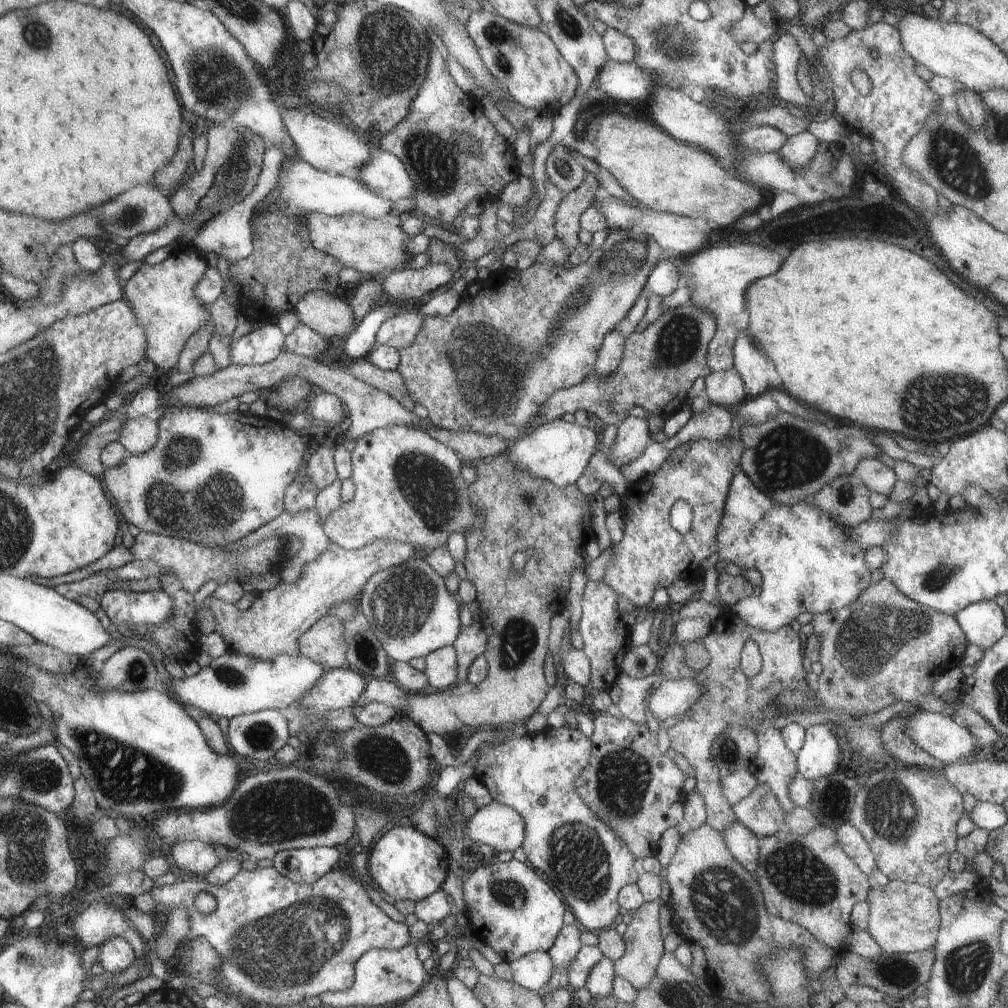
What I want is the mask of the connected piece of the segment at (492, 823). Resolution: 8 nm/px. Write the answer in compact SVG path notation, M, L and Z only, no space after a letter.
M493 801L490 802L489 806L478 809L476 814L470 818L465 833L474 842L475 846L485 844L496 851L514 852L524 844L526 836L525 828L524 818L516 810Z

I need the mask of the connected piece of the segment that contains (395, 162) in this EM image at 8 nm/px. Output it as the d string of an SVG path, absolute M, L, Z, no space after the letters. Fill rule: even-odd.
M376 146L370 164L358 169L354 178L369 185L376 193L394 203L398 200L413 198L416 184L406 172L402 162L394 154L386 153Z

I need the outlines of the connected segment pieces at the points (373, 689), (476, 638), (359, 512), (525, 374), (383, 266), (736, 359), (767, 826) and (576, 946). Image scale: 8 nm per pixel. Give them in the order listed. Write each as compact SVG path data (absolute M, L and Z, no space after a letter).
M375 677L368 679L368 686L366 687L365 694L362 695L358 704L354 704L354 708L360 708L360 704L364 706L366 702L378 702L386 704L397 710L404 710L408 704L408 692L398 688L394 682L386 682L386 680L378 679Z
M480 623L461 626L461 634L452 644L456 650L458 683L467 683L468 668L474 658L484 655L488 645L487 636Z
M393 425L387 428L376 428L355 440L356 446L351 453L352 475L356 492L348 503L344 503L331 512L323 525L324 533L330 541L344 549L360 549L374 540L394 540L406 542L417 549L417 555L425 554L447 544L454 533L470 532L476 526L484 524L484 514L478 512L468 494L468 484L460 474L462 462L458 454L448 445L434 440L428 432L418 427Z
M634 226L630 230L622 230L622 228L608 229L608 237L600 249L594 250L587 263L580 266L572 267L570 270L564 266L558 266L550 261L533 263L526 270L503 268L491 272L487 280L477 279L466 286L466 290L462 293L460 304L456 306L456 310L450 316L427 316L424 315L425 324L422 324L421 332L418 332L417 339L414 344L410 344L408 348L400 348L400 366L397 372L404 378L404 384L408 388L408 394L415 403L421 405L428 410L428 419L433 425L444 429L453 429L454 432L462 430L470 430L478 433L485 433L486 436L502 436L506 440L520 439L522 432L530 427L534 421L534 416L538 416L541 412L542 404L554 395L554 392L577 386L579 383L585 382L591 377L594 371L594 362L598 356L598 348L604 341L604 336L609 334L616 326L626 319L628 312L636 303L640 292L644 289L647 279L650 277L652 270L659 262L661 247L656 240L640 234L640 230Z
M308 213L304 218L310 241L317 250L336 257L344 267L375 276L382 270L403 269L413 258L409 250L410 237L400 227L401 222L402 217L392 214L374 219L362 214L325 216Z
M737 340L733 347L733 370L738 372L742 378L749 397L758 396L770 390L768 379L768 370L766 370L767 360L765 356L748 342L748 340Z
M756 784L756 788L736 804L732 804L734 818L756 837L772 836L783 831L784 810L768 784Z
M575 924L562 926L554 945L548 950L552 961L552 973L547 985L539 991L543 998L554 988L566 989L569 986L568 968L582 949L581 936L582 933Z

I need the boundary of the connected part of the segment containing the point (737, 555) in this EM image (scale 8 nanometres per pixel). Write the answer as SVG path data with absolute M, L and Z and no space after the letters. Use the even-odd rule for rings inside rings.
M740 472L729 487L716 547L721 564L731 563L760 572L761 594L739 600L730 612L764 631L789 626L796 616L804 613L814 615L841 610L872 585L865 550L855 538L848 536L842 524L834 522L810 501L796 504L778 499L774 504L774 500Z

